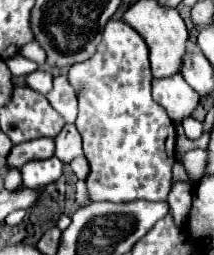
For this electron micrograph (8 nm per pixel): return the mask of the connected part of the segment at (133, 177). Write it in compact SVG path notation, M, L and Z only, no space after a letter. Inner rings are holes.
M109 20L109 24L105 26L105 32L103 32L103 40L97 46L97 52L91 56L91 60L85 60L81 64L71 66L67 76L69 76L69 82L73 84L75 90L81 88L81 92L77 94L77 98L79 98L79 116L77 116L75 126L83 136L83 152L85 152L85 158L89 160L89 164L91 164L87 184L89 184L89 194L93 196L93 200L135 200L139 196L155 196L155 200L167 200L167 196L171 192L171 174L173 174L173 164L175 164L175 138L177 138L177 132L175 132L175 124L167 118L167 112L151 98L151 80L153 80L153 76L151 76L151 70L149 70L149 48L147 48L145 40L141 38L141 34L123 20Z

